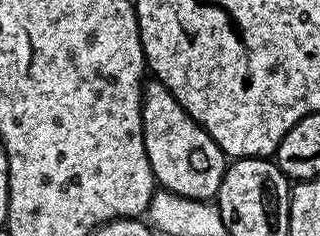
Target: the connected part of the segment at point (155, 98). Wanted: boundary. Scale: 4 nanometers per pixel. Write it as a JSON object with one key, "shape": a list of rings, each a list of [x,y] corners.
{"shape":[[[158,81],[148,82],[143,88],[143,140],[151,171],[162,190],[172,191],[183,199],[211,201],[218,196],[229,166],[228,156],[204,127],[185,113],[164,83]]]}

